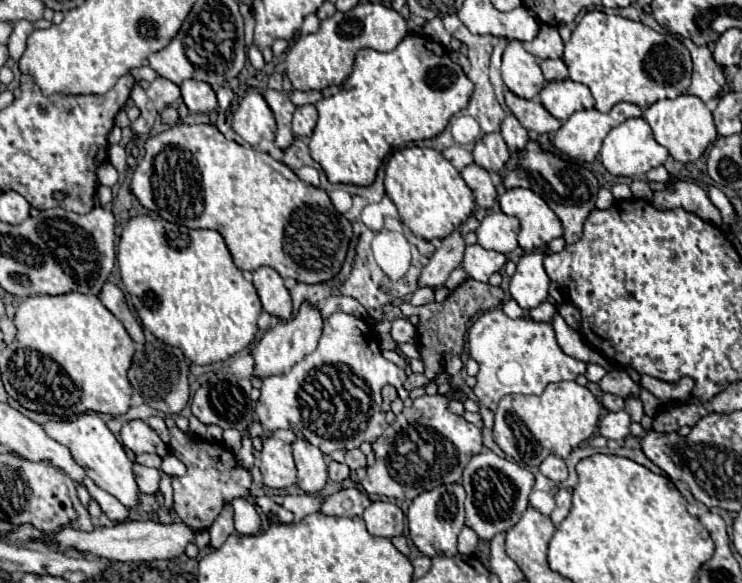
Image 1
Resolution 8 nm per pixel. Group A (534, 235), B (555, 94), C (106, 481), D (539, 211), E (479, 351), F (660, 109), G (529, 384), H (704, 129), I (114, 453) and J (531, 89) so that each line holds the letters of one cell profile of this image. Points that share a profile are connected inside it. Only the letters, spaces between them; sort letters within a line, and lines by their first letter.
A D
B
C I
E G
F H
J

